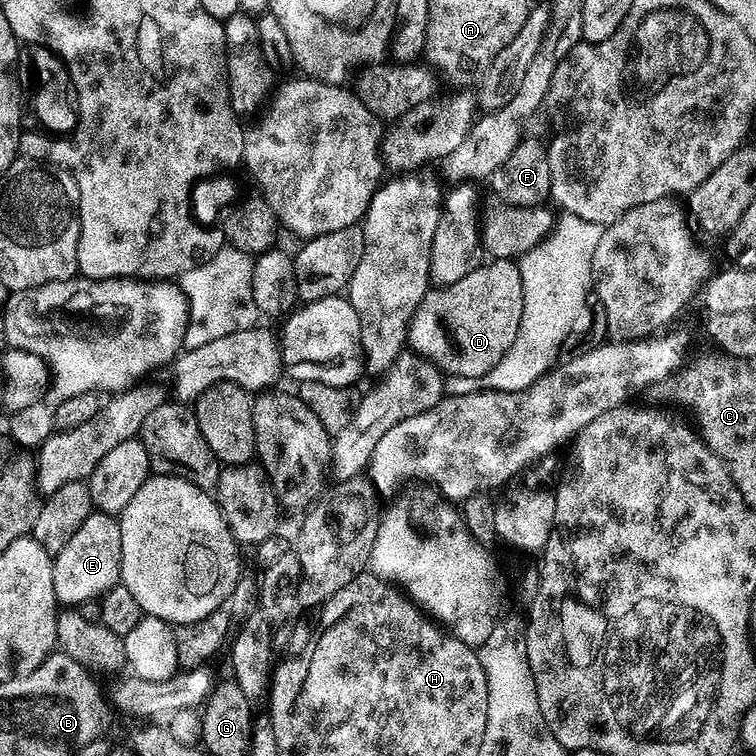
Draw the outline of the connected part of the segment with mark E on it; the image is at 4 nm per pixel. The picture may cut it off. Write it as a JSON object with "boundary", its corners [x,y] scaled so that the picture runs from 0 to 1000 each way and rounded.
{"boundary":[[[123,677],[116,681],[114,690],[103,696],[103,702],[82,722],[79,730],[73,731],[69,743],[69,758],[71,759],[71,786],[75,800],[79,802],[111,802],[115,794],[131,795],[139,783],[144,783],[152,772],[159,771],[159,745],[161,743],[161,701],[153,683],[139,677]]]}

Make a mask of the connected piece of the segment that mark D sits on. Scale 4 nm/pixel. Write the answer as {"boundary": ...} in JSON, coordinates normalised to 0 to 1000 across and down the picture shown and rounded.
{"boundary":[[[651,344],[636,352],[627,352],[616,368],[586,378],[567,380],[566,388],[553,399],[545,423],[540,427],[537,455],[558,475],[575,481],[593,497],[632,500],[642,497],[675,463],[684,446],[685,431],[690,423],[690,373],[688,354],[683,344]]]}

